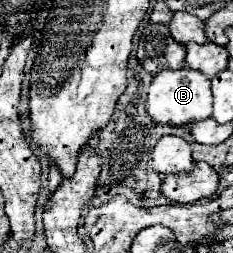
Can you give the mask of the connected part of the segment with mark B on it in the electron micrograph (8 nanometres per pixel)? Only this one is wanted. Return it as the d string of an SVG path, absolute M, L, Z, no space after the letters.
M181 68L181 70L161 70L153 76L149 94L145 100L145 110L159 124L185 126L185 124L209 118L211 104L213 104L213 96L211 96L209 78L197 70Z

